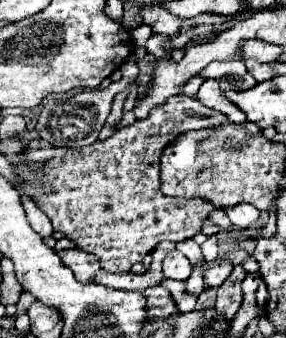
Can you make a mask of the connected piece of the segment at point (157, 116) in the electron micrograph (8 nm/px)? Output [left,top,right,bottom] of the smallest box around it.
[17,94,227,272]

